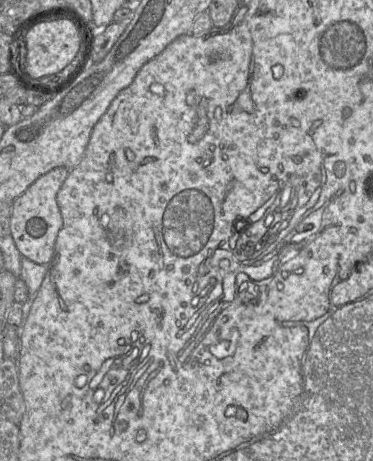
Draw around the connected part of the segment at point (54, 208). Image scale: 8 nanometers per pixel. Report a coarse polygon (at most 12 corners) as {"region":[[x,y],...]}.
{"region":[[70,169],[39,177],[12,203],[22,257],[48,265],[63,219],[57,194]]}

